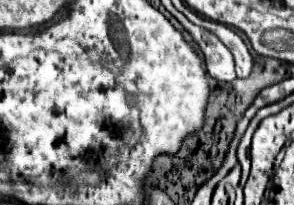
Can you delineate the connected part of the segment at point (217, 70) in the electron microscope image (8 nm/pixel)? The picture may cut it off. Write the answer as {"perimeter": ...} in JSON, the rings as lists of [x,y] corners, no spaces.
{"perimeter":[[[190,23],[190,29],[186,29],[194,41],[198,43],[198,47],[204,53],[204,61],[206,61],[206,69],[208,73],[218,79],[218,81],[234,81],[236,73],[234,73],[234,59],[232,53],[224,47],[224,43],[220,43],[216,39],[216,35],[212,35],[212,31],[208,33],[206,29]]]}

